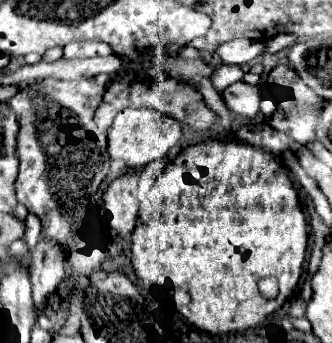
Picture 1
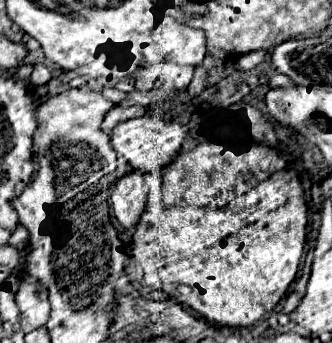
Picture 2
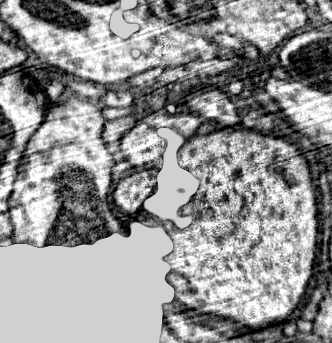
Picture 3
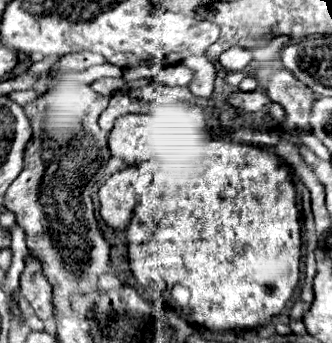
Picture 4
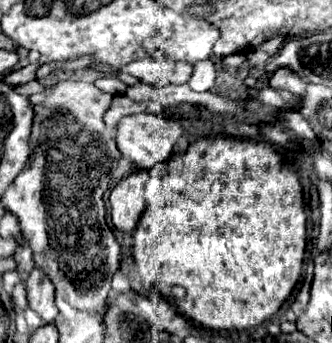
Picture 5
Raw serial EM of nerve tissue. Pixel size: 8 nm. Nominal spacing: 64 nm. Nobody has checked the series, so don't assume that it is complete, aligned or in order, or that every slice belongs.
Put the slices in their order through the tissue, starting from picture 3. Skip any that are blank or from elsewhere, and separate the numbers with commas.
3, 2, 5, 4, 1

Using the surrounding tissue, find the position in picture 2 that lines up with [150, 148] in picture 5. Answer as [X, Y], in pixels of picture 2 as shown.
[147, 150]

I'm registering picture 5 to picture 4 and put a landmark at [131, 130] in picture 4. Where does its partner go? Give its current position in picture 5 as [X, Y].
[136, 129]

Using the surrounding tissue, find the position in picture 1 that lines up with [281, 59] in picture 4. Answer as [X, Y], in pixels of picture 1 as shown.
[280, 58]

